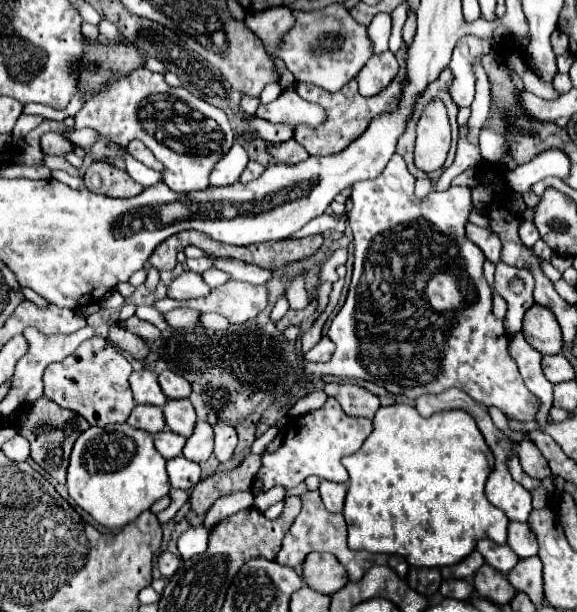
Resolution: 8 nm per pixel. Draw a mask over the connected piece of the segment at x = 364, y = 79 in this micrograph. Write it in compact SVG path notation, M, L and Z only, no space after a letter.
M392 51L374 55L356 77L360 93L364 97L372 97L380 93L396 77L396 73L398 73L398 61Z

